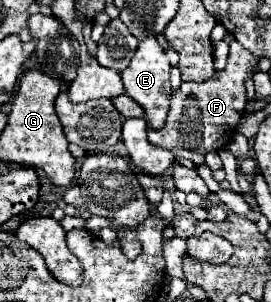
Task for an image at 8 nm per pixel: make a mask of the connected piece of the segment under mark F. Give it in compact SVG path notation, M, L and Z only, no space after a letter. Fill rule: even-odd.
M237 40L229 44L229 58L227 66L219 70L207 82L182 82L171 96L169 116L165 126L159 130L147 128L149 142L161 148L167 148L175 154L175 158L193 160L197 166L205 160L205 154L211 150L221 150L229 144L231 134L237 130L237 124L243 116L247 106L247 90L245 90L245 76L251 66L255 66L255 58L247 52Z

